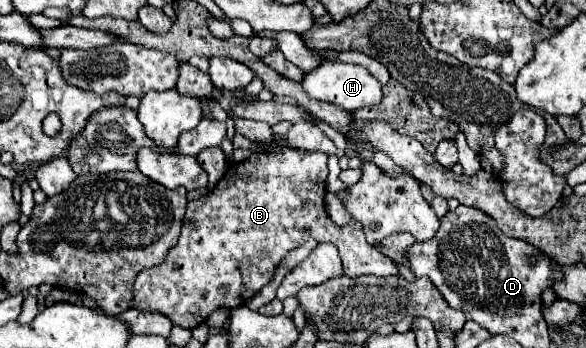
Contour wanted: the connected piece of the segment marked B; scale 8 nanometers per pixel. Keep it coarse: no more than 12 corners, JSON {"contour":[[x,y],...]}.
{"contour":[[327,154],[227,168],[133,306],[203,324],[307,242],[343,276],[397,266],[325,214]]}

